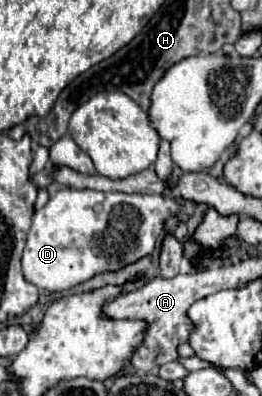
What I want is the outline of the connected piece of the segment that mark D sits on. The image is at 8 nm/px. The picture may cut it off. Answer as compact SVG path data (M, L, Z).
M71 188L59 190L33 216L23 252L25 280L47 292L67 292L97 274L117 272L123 266L149 256L157 238L163 236L165 224L179 216L179 212L179 202L163 196Z

